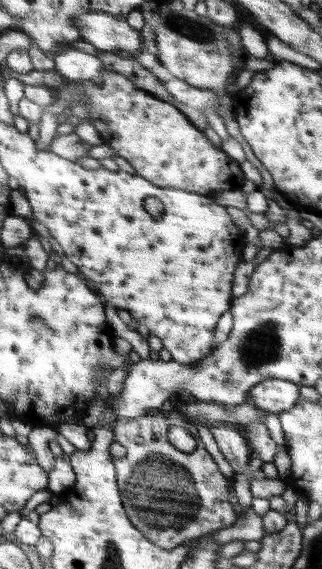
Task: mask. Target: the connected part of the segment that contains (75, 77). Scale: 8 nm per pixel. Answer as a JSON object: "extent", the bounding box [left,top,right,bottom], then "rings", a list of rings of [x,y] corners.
{"extent":[52,48,104,83],"rings":[[[68,48],[52,56],[55,60],[55,70],[65,75],[68,82],[88,80],[102,83],[101,73],[104,69],[102,60],[96,55],[88,54],[82,50]]]}

